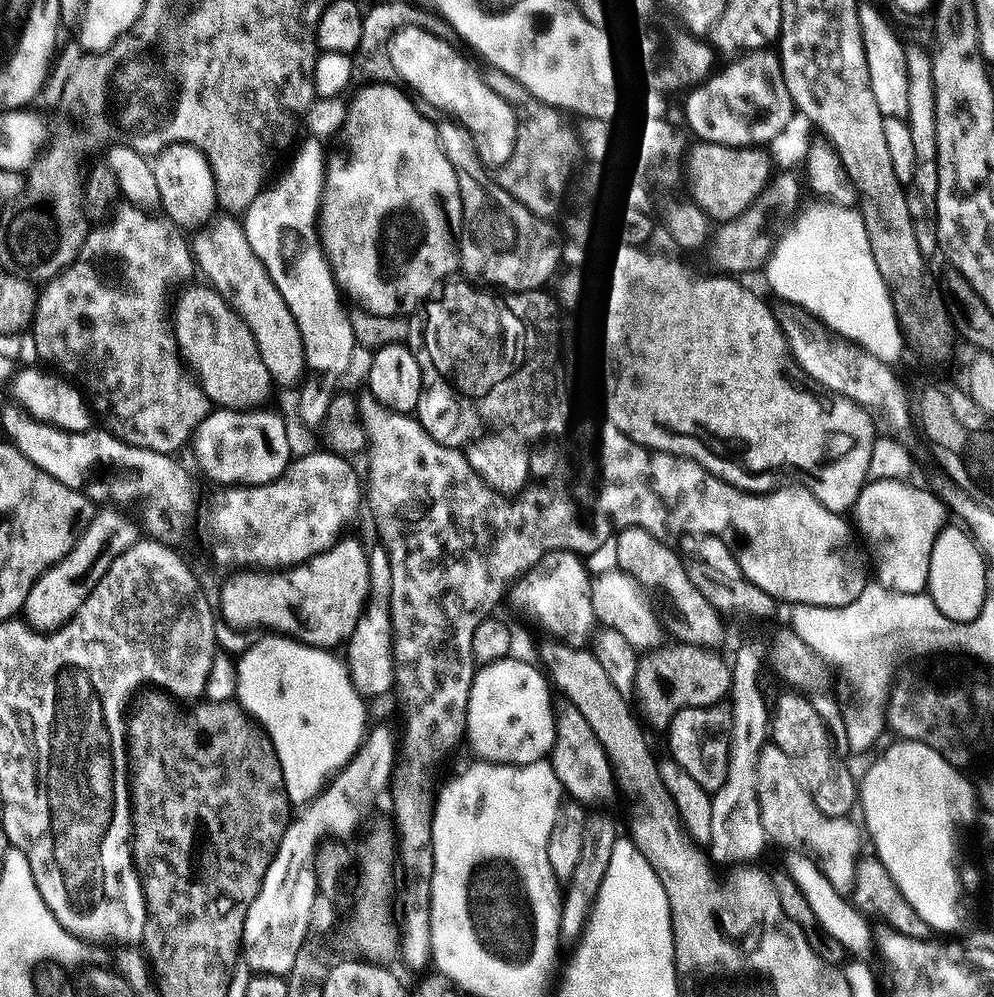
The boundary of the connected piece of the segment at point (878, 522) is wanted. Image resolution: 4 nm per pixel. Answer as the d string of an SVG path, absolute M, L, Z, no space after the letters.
M870 480L859 492L852 509L852 522L866 545L875 579L882 586L902 594L927 589L931 550L948 522L948 509L939 495L914 485L902 480Z

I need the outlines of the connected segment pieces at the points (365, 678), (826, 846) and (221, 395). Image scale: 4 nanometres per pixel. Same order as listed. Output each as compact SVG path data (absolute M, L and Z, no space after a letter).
M373 587L368 594L368 600L364 603L358 622L346 641L346 663L350 682L354 682L354 690L358 690L360 696L384 696L393 691L395 685L395 658L392 648L392 628L390 614L390 598L387 587Z
M767 743L764 745L762 754L758 754L758 810L762 814L762 826L764 835L769 841L774 840L782 844L782 848L794 852L805 852L809 858L826 874L826 882L834 886L834 890L848 894L854 886L854 874L856 863L860 861L862 849L860 849L860 836L862 840L862 828L848 816L827 816L814 806L802 778L798 778L798 770L794 770L794 762L782 754L777 744Z
M199 283L182 289L180 293L177 291L170 308L170 331L176 338L181 357L213 405L221 408L263 405L274 385L272 375L266 366L262 366L262 358L250 330L225 297L207 283Z

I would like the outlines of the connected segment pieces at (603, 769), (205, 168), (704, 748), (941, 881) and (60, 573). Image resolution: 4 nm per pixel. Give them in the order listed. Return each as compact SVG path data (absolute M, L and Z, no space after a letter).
M567 702L556 704L556 741L550 753L550 763L554 774L558 774L558 782L565 793L568 792L573 801L583 806L600 804L612 795L617 795L618 785L612 775L612 764L608 761L602 742L598 742L598 734L582 718L582 710Z
M168 144L163 152L151 161L151 165L154 186L158 186L156 198L159 207L164 207L163 215L177 229L195 230L213 217L218 205L216 191L213 188L212 171L206 158L197 148L189 144Z
M711 704L705 708L687 708L678 710L674 718L668 723L667 755L675 760L702 790L714 793L726 782L728 769L728 751L730 750L730 732L732 730L732 713L720 704Z
M897 739L896 744L892 744L868 769L864 772L864 777L858 780L858 812L864 815L862 819L863 827L866 829L866 836L872 839L874 847L874 855L882 862L882 866L886 866L886 871L890 873L890 878L894 878L894 886L898 886L898 890L902 890L902 898L906 898L906 902L910 902L910 906L914 906L918 918L922 918L922 922L926 922L926 926L936 934L956 934L960 927L964 924L964 900L960 897L960 872L956 869L956 835L959 834L960 828L964 828L967 824L975 825L978 820L978 792L966 777L963 776L961 769L955 764L951 764L946 758L942 758L942 754L938 754L938 750L930 750L930 746L926 746L922 742L914 742L913 740Z
M104 506L93 515L92 521L80 529L74 546L54 566L50 566L36 579L34 586L30 586L30 594L22 609L24 623L38 632L52 632L60 628L82 606L92 587L102 578L110 562L118 554L122 554L131 544L141 539L142 532L127 516L127 511L116 506Z

